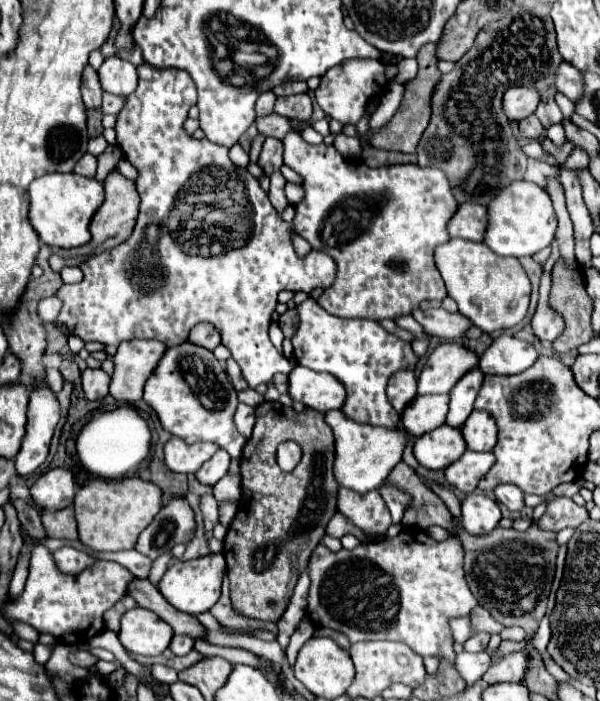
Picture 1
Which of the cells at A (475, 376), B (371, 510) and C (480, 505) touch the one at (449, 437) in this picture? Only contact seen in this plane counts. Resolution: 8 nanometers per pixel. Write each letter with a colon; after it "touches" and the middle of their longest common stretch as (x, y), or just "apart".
A: touches (452, 426)
B: apart
C: apart

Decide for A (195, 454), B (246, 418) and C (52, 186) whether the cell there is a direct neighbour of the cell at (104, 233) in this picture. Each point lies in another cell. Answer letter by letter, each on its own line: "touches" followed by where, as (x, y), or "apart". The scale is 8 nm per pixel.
A: apart
B: apart
C: touches (89, 225)

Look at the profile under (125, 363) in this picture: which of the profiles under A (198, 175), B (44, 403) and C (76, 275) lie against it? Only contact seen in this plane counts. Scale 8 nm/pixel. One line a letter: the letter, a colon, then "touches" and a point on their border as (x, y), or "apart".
A: touches (144, 338)
B: apart
C: apart

